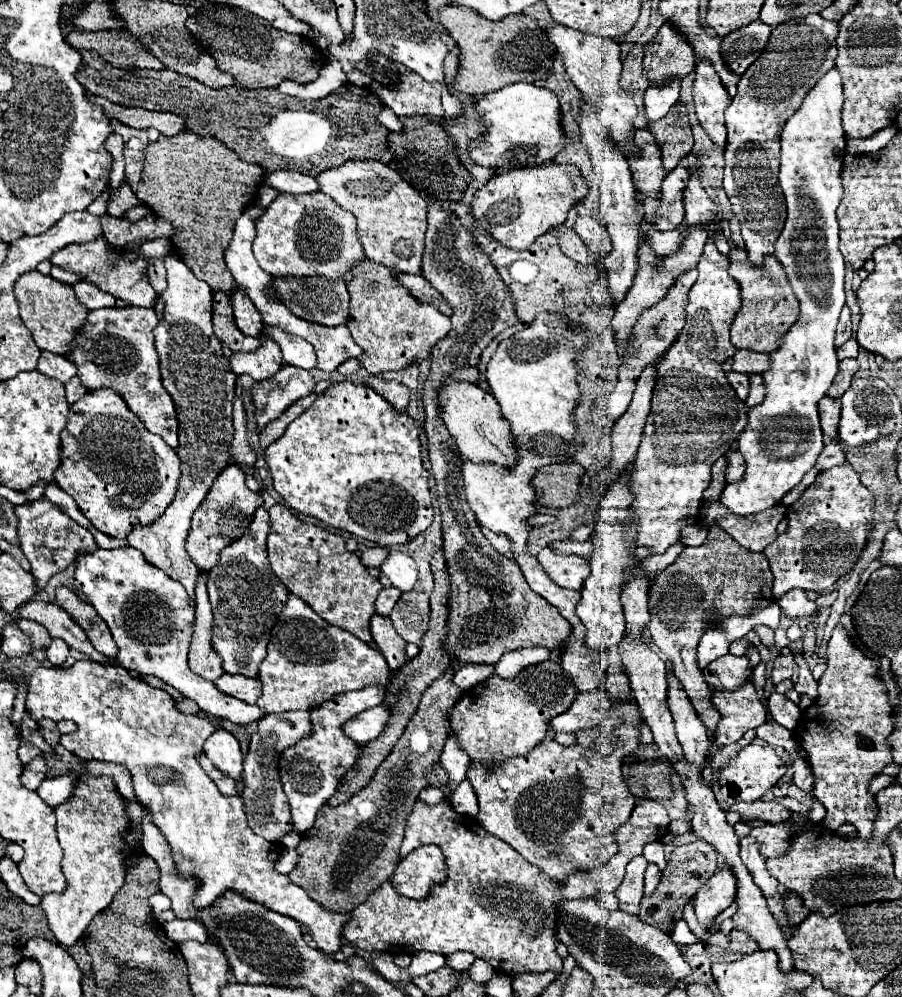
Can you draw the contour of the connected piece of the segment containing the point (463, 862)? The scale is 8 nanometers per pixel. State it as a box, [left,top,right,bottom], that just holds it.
[344,798,670,974]

